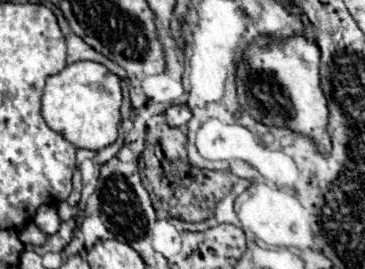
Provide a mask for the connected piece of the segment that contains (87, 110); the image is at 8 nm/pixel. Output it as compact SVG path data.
M74 62L46 80L42 94L42 118L54 132L62 134L76 148L102 150L118 136L122 90L120 78L98 62Z

